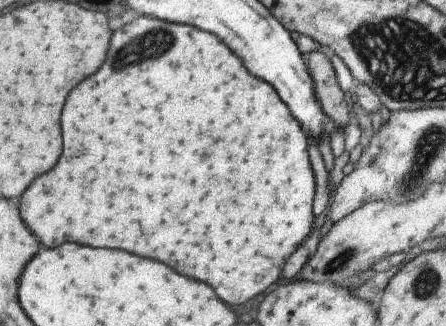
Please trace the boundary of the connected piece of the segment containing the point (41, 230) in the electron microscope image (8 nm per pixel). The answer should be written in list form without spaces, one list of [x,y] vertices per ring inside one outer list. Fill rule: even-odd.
[[[142,16],[116,31],[113,38],[114,48],[110,50],[110,60],[106,62],[106,68],[86,78],[74,90],[74,96],[70,96],[64,120],[66,156],[62,156],[62,164],[58,164],[54,172],[40,176],[30,186],[30,192],[25,192],[21,202],[23,219],[50,248],[58,248],[66,242],[80,242],[104,248],[126,248],[130,252],[138,252],[140,256],[162,260],[172,268],[178,268],[178,272],[186,272],[186,276],[206,280],[228,304],[240,306],[244,302],[250,302],[252,298],[264,294],[270,286],[280,282],[282,268],[286,268],[286,264],[290,264],[290,260],[298,256],[298,248],[302,248],[302,244],[306,244],[306,240],[314,236],[315,220],[318,220],[318,216],[314,214],[316,174],[312,160],[309,159],[308,138],[301,124],[282,102],[281,93],[266,80],[250,74],[242,58],[238,58],[214,34],[186,24],[170,24],[158,18]]]

